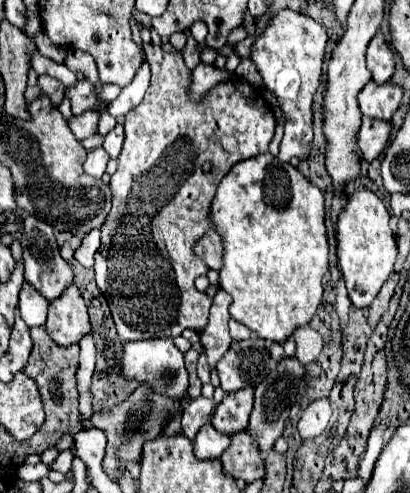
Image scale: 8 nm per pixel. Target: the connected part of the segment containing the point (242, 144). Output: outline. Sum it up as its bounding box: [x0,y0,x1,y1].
[95,42,275,342]

